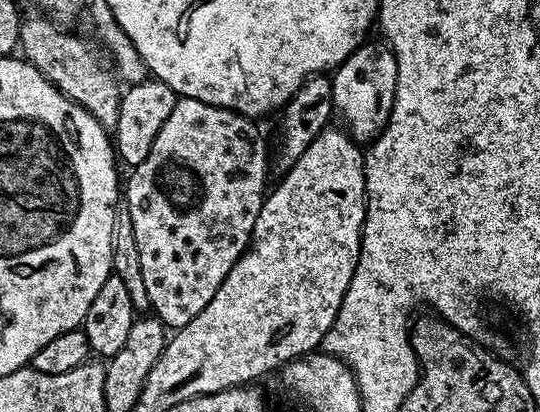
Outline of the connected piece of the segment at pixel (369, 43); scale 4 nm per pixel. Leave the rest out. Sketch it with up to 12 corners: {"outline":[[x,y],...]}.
{"outline":[[368,39],[330,74],[334,112],[357,143],[380,137],[397,59]]}

